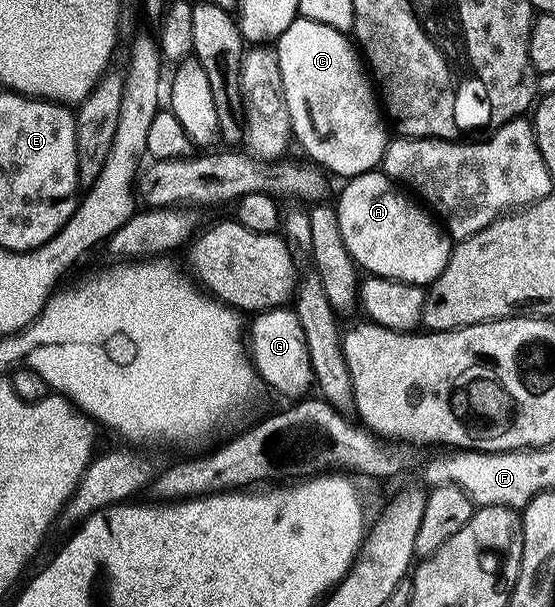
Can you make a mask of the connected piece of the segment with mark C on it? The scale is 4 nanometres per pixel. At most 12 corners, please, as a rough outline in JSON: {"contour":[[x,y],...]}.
{"contour":[[299,17],[276,40],[297,146],[377,168],[387,124],[343,32]]}

